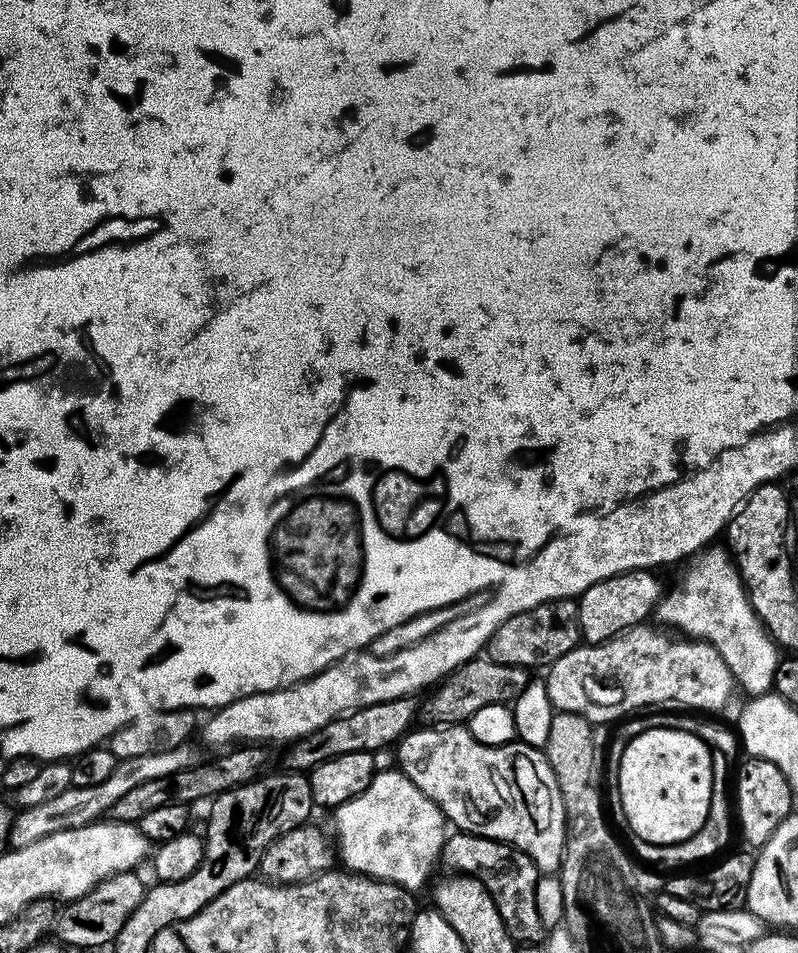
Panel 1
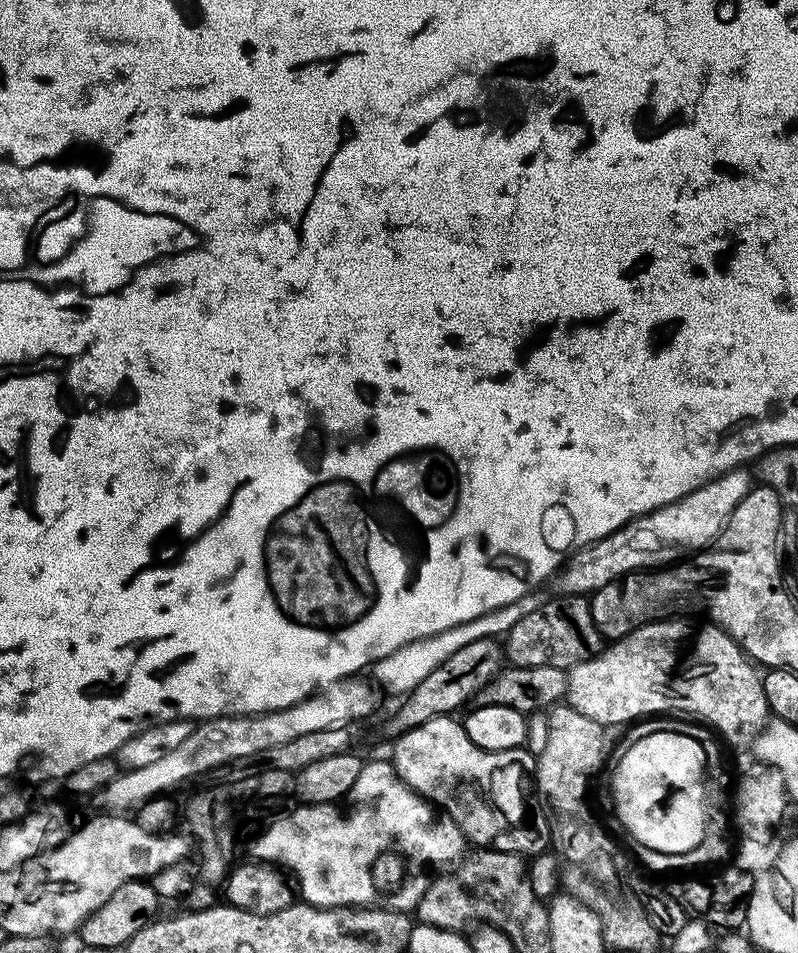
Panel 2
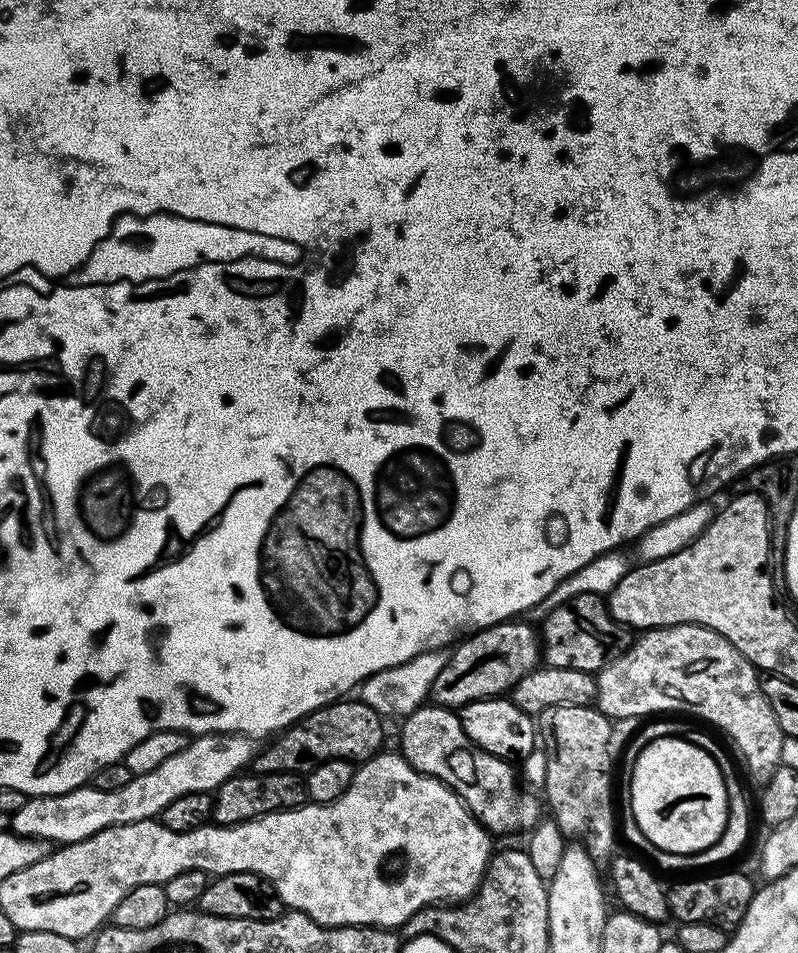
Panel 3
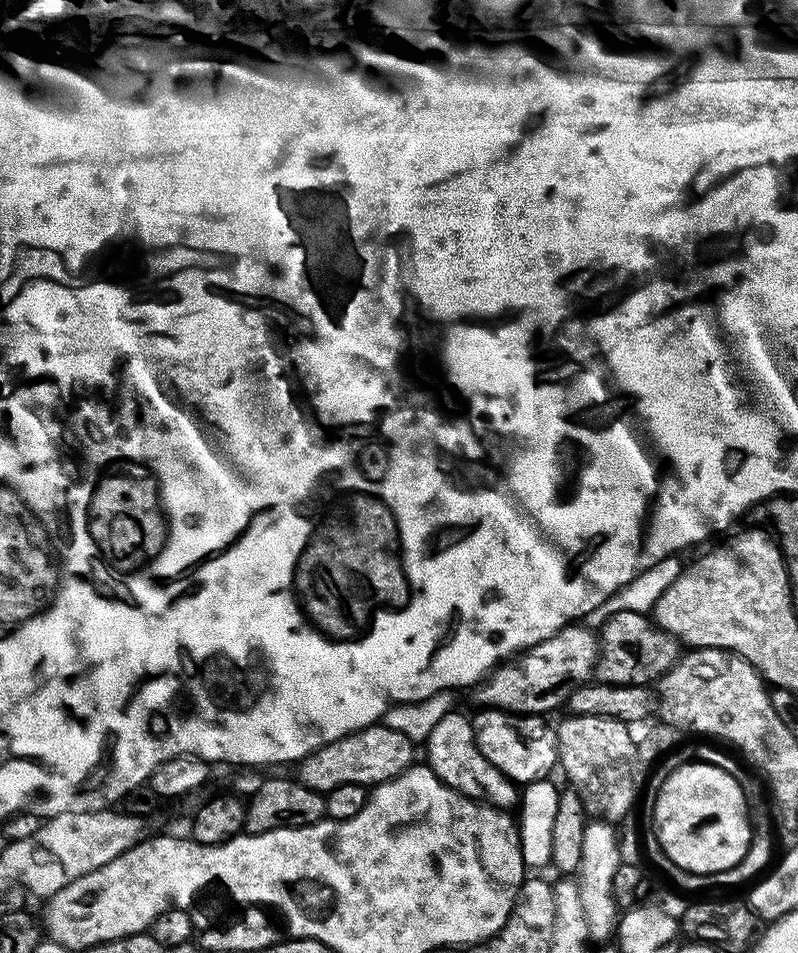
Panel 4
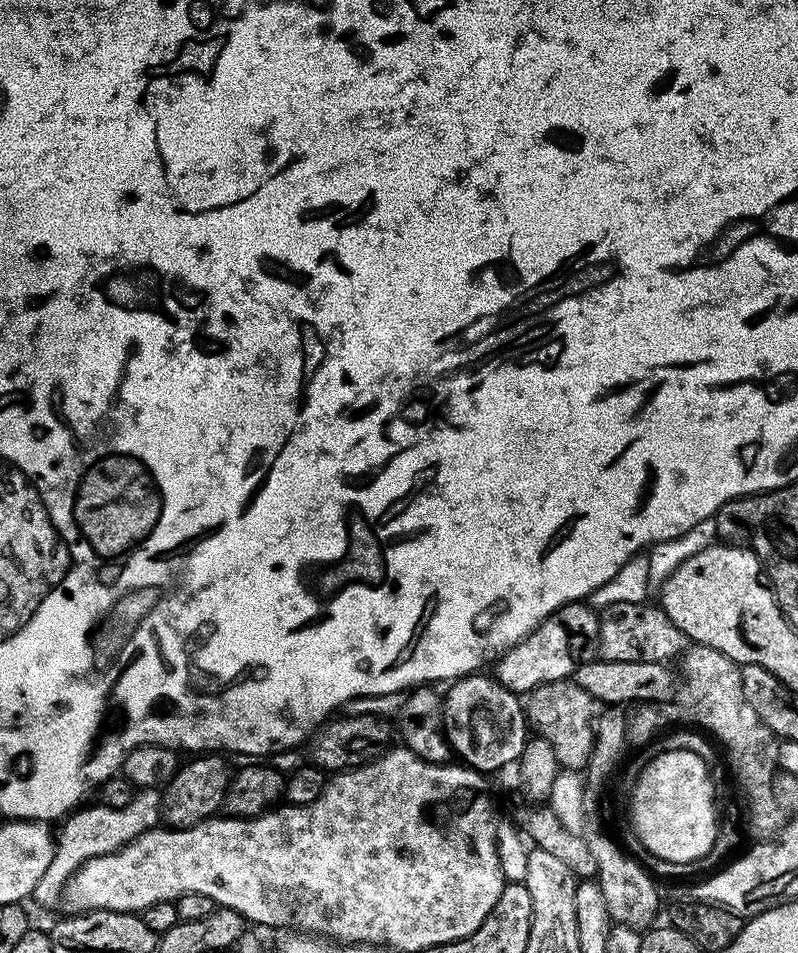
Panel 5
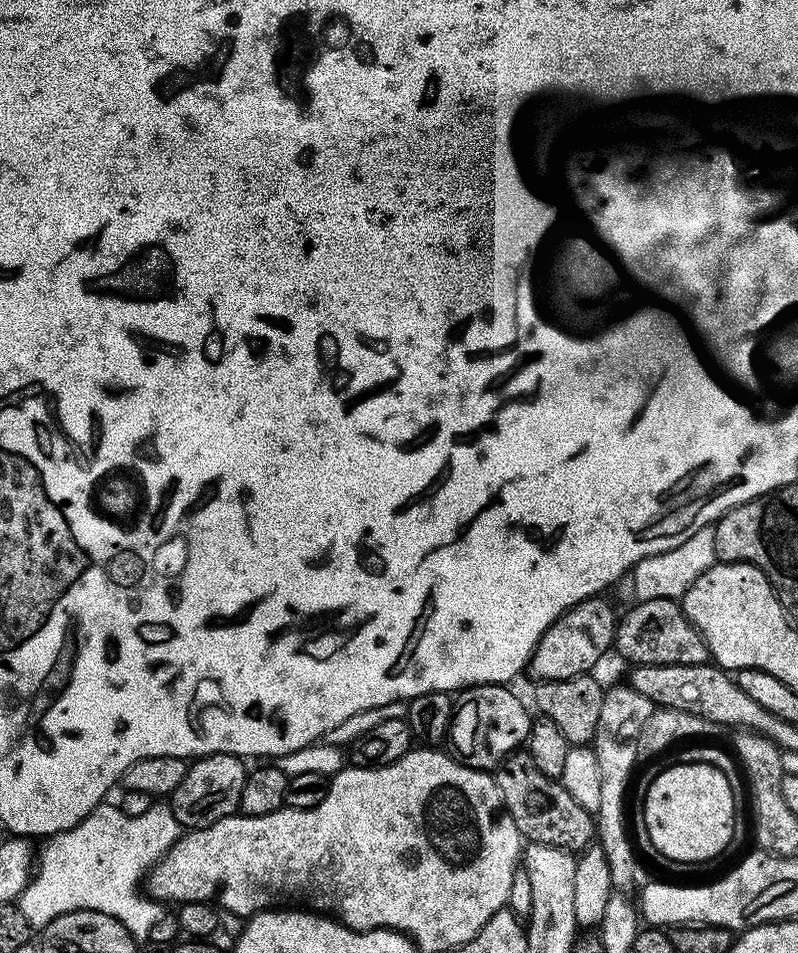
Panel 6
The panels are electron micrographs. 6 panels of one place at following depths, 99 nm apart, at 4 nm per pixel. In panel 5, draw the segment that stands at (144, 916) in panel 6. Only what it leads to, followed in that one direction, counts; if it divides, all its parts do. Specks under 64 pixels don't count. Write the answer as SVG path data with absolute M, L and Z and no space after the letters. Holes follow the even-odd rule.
M146 788L135 793L137 796L125 808L115 808L112 804L96 804L93 808L81 807L73 811L63 821L64 830L59 831L56 853L53 862L47 867L41 881L38 882L34 900L40 904L61 903L64 887L72 876L90 860L116 852L125 844L137 840L143 832L155 829L161 823L166 812L166 800L160 788Z

